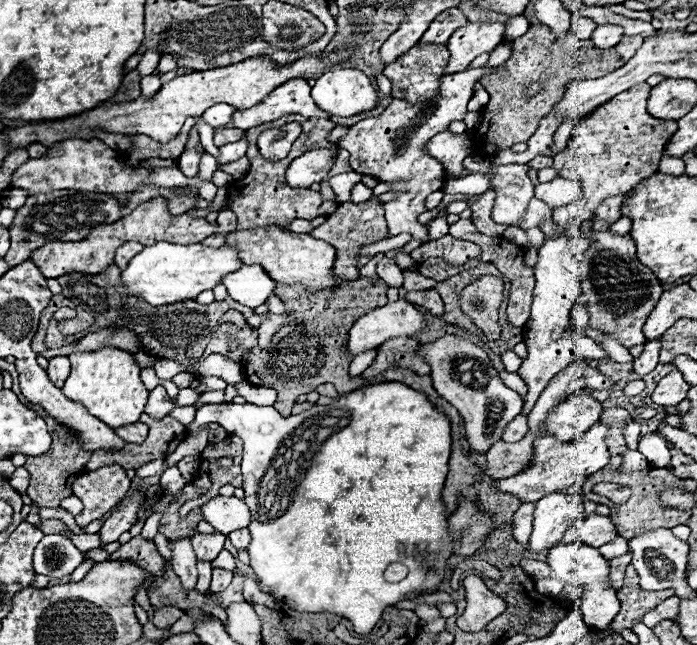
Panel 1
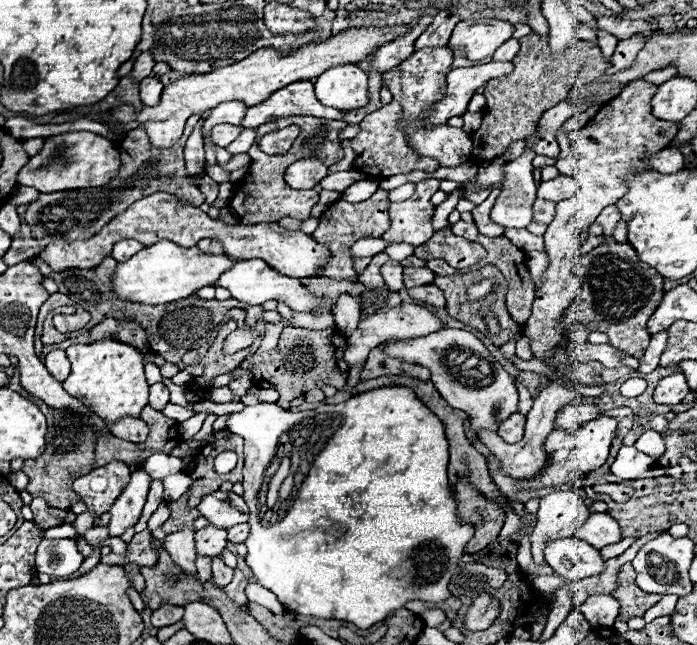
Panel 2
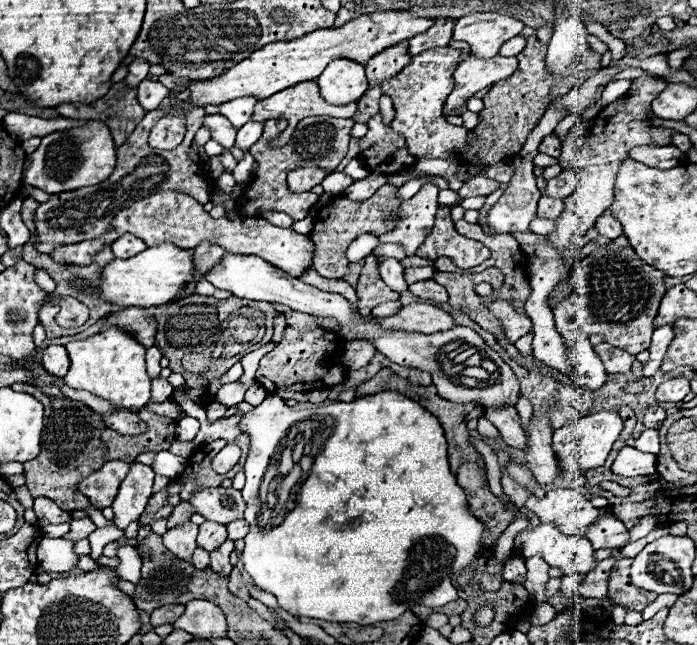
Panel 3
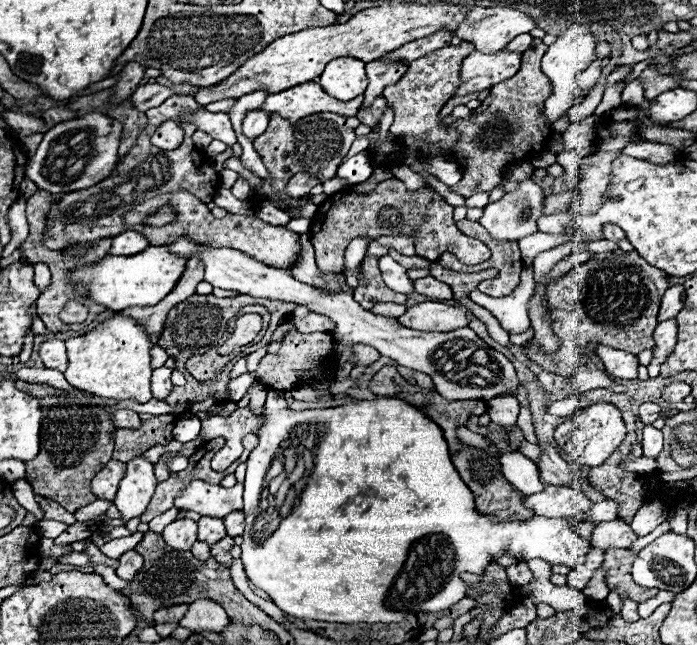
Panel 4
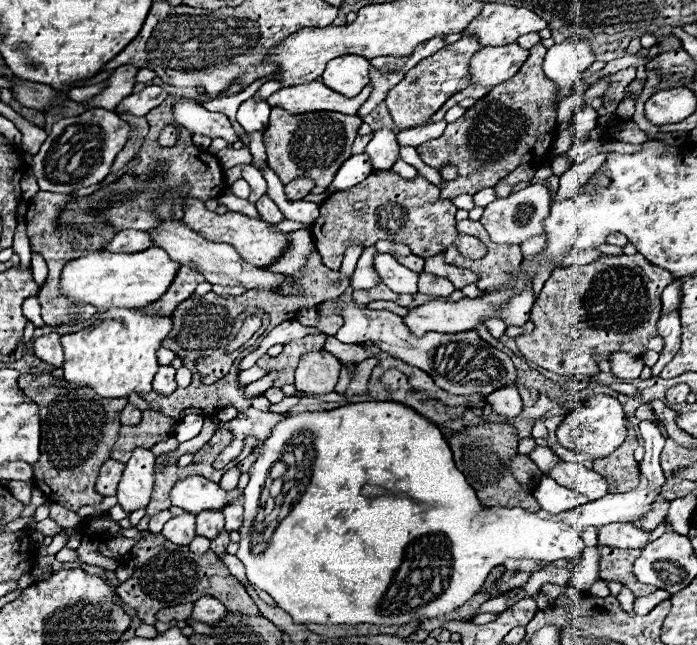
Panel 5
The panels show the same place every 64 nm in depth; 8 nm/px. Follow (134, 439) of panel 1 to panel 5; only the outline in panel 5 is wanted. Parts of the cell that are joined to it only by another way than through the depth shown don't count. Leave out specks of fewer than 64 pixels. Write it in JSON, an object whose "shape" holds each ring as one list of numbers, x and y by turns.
{"shape":[[130,404,120,412,120,422,128,424,128,426,136,426,140,422,140,418,142,418,142,412]]}

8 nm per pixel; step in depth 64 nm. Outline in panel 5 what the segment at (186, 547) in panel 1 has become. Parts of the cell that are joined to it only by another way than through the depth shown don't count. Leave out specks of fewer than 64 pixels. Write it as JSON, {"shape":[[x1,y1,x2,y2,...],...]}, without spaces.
{"shape":[[184,512,184,514,172,516,164,524,162,534,174,544,190,544,190,540,196,536,196,514]]}

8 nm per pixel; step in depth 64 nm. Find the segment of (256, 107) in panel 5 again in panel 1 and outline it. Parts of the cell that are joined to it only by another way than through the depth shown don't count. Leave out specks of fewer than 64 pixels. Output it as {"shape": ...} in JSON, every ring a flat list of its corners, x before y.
{"shape":[[242,136,242,140,238,140,234,144,224,144,220,148,220,160,218,160,218,164,226,164,226,162,232,162,232,160,238,160,238,158,242,158,246,154,246,150,248,150,246,136]]}

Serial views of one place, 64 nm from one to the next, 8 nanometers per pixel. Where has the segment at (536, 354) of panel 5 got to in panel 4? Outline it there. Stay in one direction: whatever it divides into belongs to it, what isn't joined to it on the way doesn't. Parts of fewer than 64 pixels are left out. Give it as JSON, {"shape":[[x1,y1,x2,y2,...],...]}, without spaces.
{"shape":[[604,252,604,254,594,254,586,264,580,264,572,268,568,274,556,278,552,284,546,286,544,300,548,302,548,314,550,314,550,328,560,340,560,348,554,350,552,354,546,354,540,350,540,346,534,342,534,338,524,346,524,352,532,362,538,362,544,370,572,378,576,368,584,362,582,350,590,344,596,342,598,346,610,346,618,350,626,350,632,354,640,354,646,348,654,348,654,328,658,324,658,308,660,308,660,298,670,286,668,274,664,270,652,268,638,252]]}

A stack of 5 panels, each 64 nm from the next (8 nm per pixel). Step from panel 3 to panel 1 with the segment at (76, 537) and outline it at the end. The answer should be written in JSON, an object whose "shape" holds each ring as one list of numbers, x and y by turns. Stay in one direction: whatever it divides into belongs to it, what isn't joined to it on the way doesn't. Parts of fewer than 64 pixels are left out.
{"shape":[[118,464,98,468,94,472,82,474,74,480,72,490,84,502,84,510,76,516,76,524,80,528,88,526,92,520,108,514,128,492,130,478,126,470]]}

